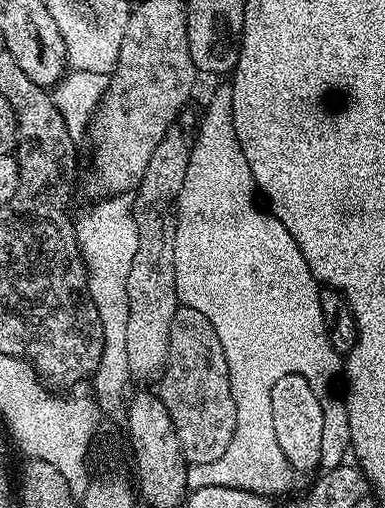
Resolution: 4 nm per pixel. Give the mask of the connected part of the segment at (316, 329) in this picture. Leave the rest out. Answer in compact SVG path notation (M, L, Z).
M224 84L218 86L210 94L210 103L206 106L206 111L202 114L202 123L198 126L198 135L195 133L192 138L190 148L190 159L188 168L184 172L184 188L180 188L180 196L176 200L176 292L181 305L188 308L196 308L196 312L208 316L212 328L216 328L216 336L220 336L220 348L224 348L224 360L228 360L228 376L230 377L230 387L232 388L232 400L236 400L236 432L232 436L232 444L228 444L228 452L220 456L220 460L212 460L212 464L196 464L192 467L192 482L195 487L211 486L212 488L240 488L248 492L278 492L288 491L286 482L290 482L290 470L286 470L284 455L278 454L278 446L274 438L274 430L270 430L270 397L268 392L270 386L274 386L277 374L290 374L290 370L302 370L314 386L318 386L318 394L322 394L322 402L326 402L326 442L322 442L322 450L326 450L326 462L335 462L341 465L350 450L350 429L348 428L348 416L346 415L346 404L341 397L338 398L331 392L330 385L334 382L334 377L339 377L343 369L343 359L332 348L332 340L328 340L328 328L324 328L324 312L320 312L320 283L314 277L314 273L308 268L308 260L300 252L292 232L276 220L276 216L270 213L269 209L258 207L259 199L256 197L256 187L252 168L248 168L248 159L244 156L244 151L240 149L240 140L236 140L236 124L232 124L232 85Z

